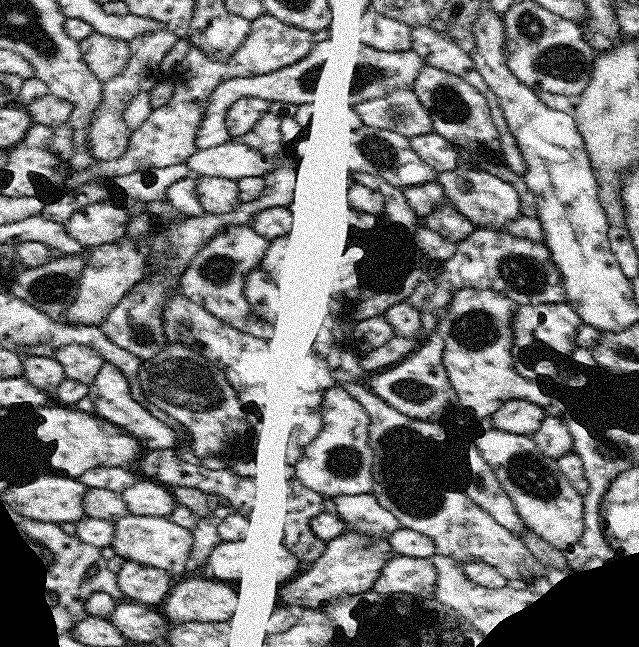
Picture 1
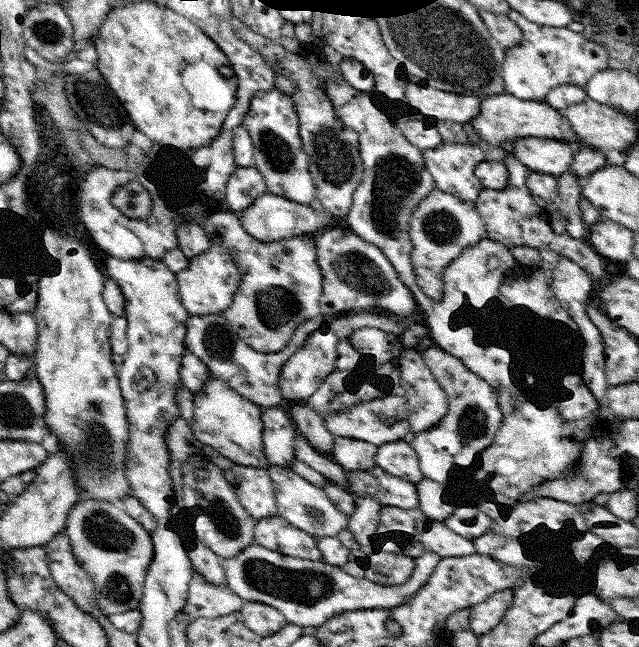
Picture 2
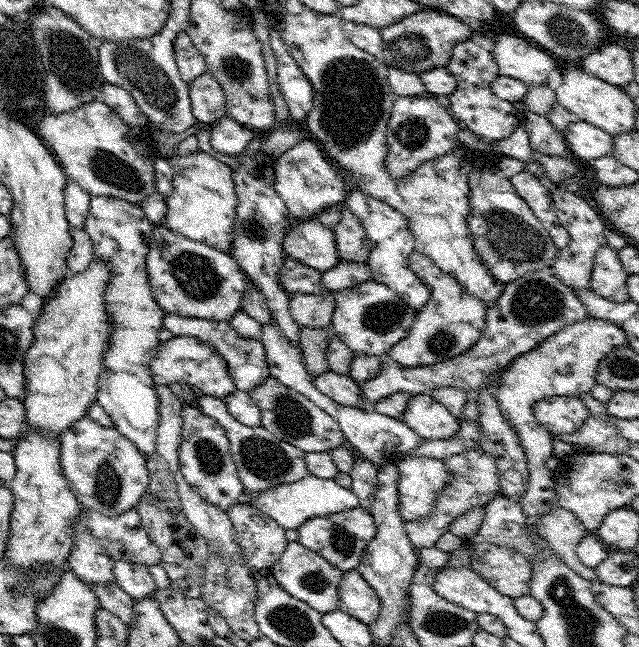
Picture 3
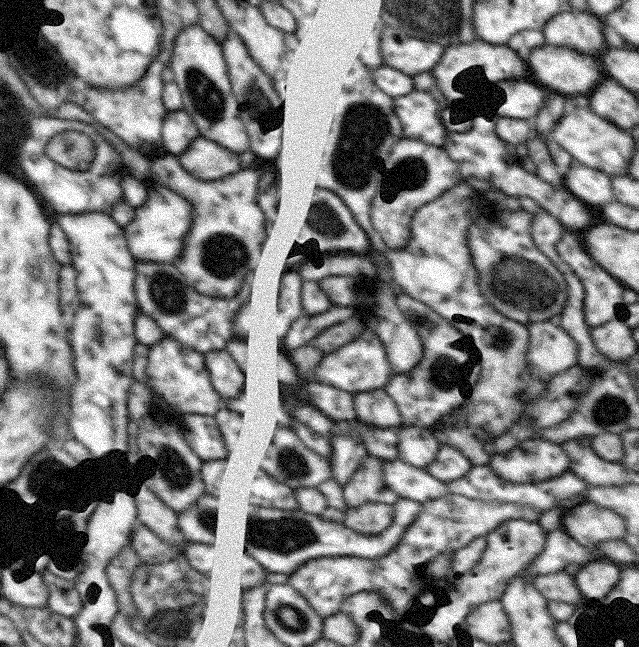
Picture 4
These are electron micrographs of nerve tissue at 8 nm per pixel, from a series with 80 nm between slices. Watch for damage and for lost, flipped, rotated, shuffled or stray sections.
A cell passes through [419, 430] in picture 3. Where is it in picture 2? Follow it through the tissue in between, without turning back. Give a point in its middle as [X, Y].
[434, 502]

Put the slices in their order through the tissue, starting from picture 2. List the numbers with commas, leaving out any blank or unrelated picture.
2, 4, 1, 3

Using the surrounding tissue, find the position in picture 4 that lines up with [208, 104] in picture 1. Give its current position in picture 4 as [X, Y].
[405, 542]

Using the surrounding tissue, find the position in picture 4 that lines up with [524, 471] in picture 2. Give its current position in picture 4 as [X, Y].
[501, 414]

